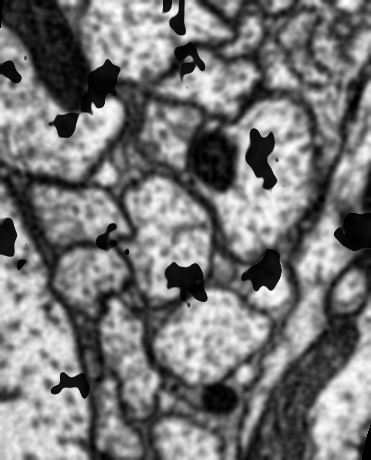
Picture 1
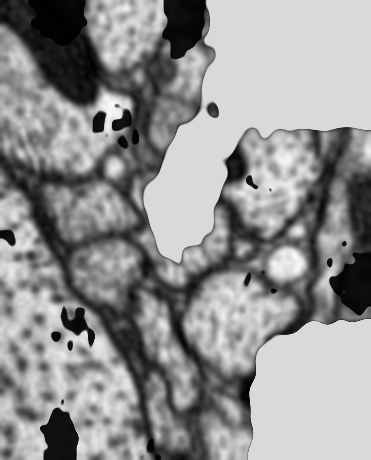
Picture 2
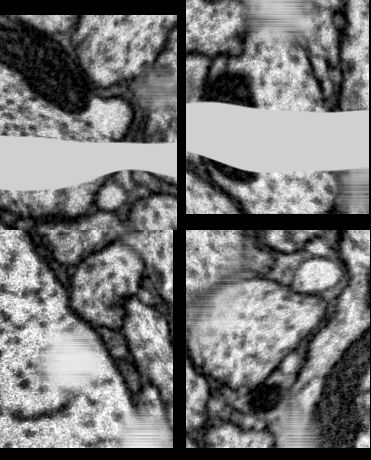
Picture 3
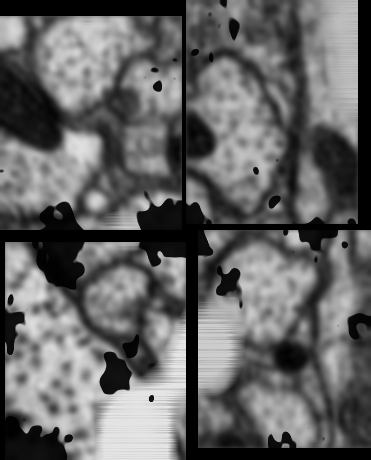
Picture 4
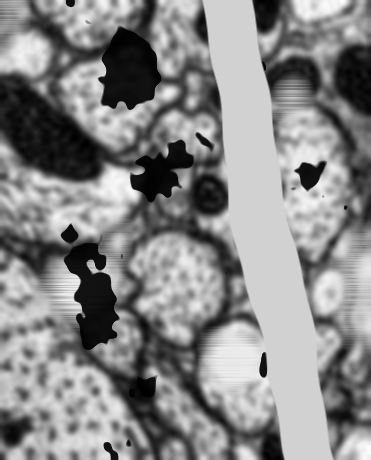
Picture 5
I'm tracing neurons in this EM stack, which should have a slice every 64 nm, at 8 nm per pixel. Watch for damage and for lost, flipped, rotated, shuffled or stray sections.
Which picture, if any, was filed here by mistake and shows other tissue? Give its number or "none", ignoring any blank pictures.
none

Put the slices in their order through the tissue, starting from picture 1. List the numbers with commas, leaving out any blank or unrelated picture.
1, 3, 4, 2, 5

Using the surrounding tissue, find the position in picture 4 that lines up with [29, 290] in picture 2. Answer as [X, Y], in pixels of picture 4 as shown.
[54, 342]

